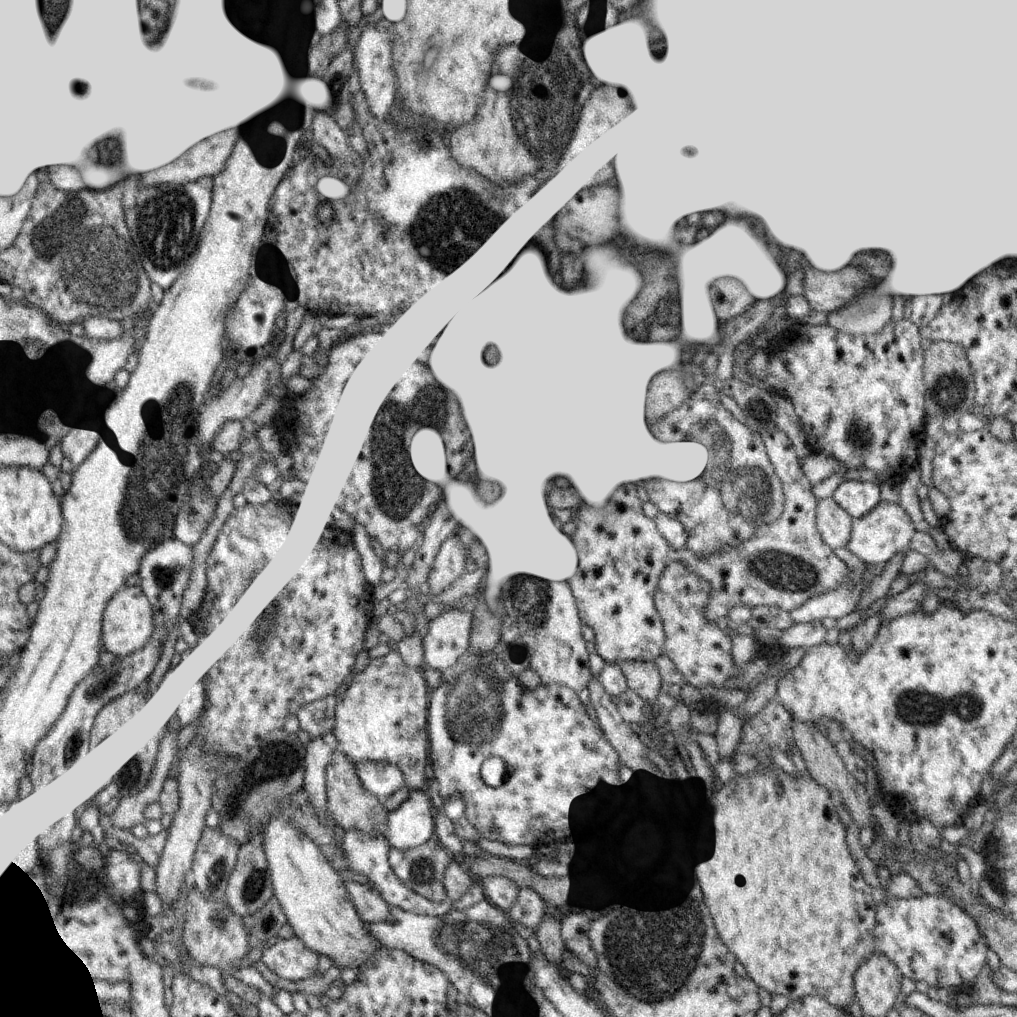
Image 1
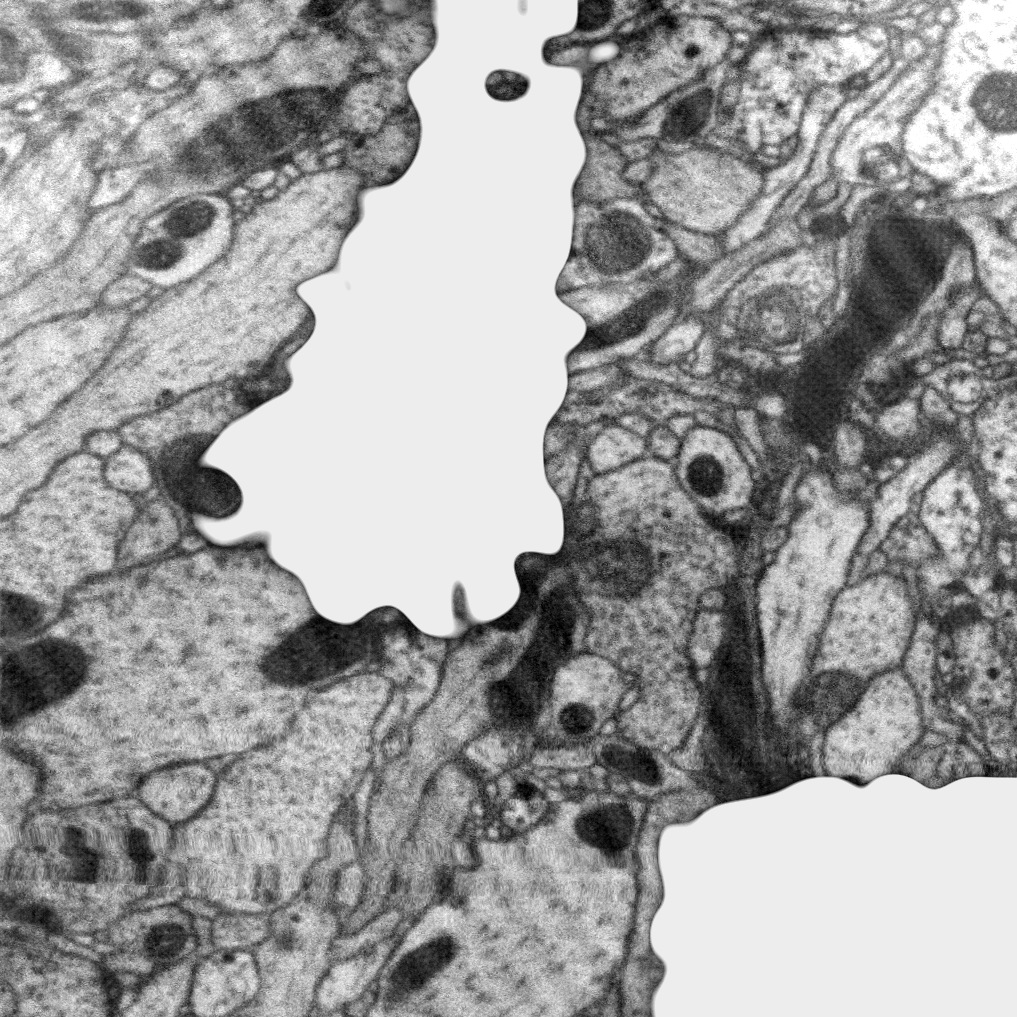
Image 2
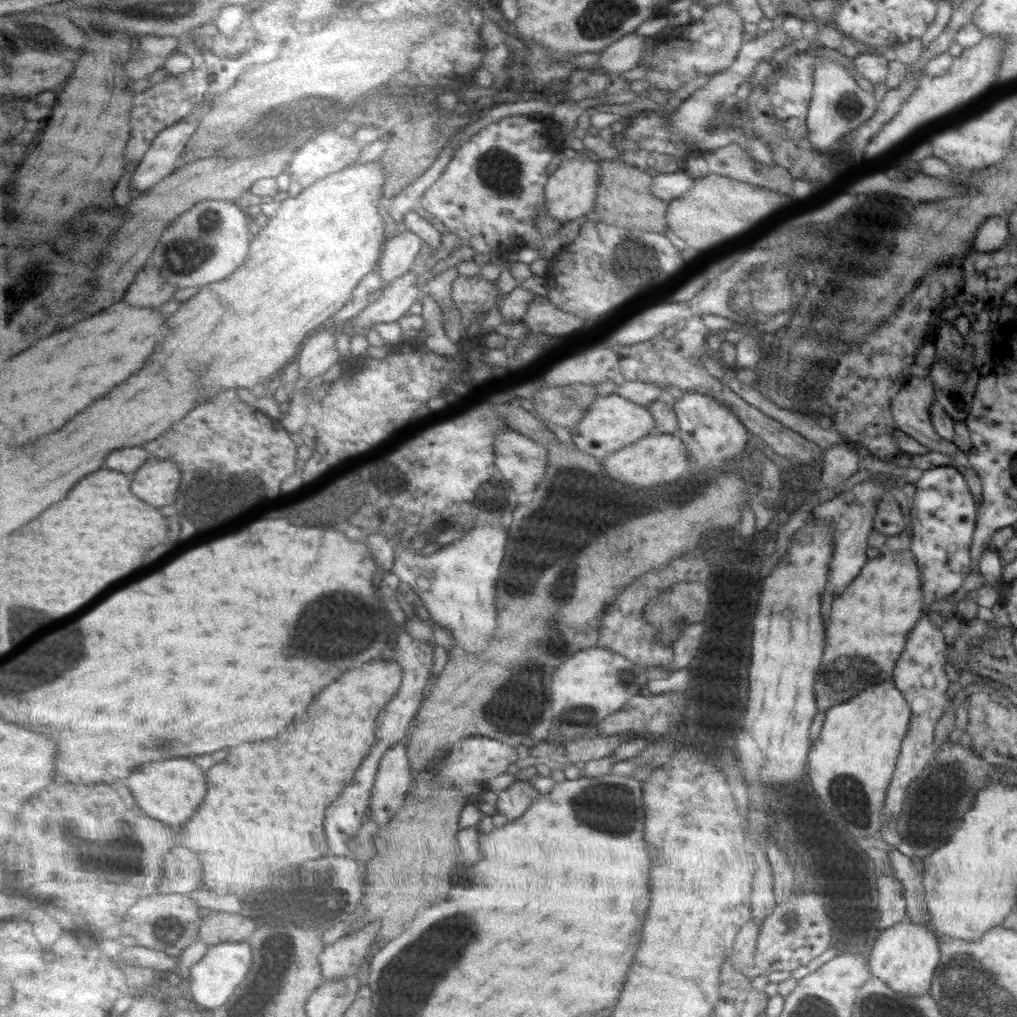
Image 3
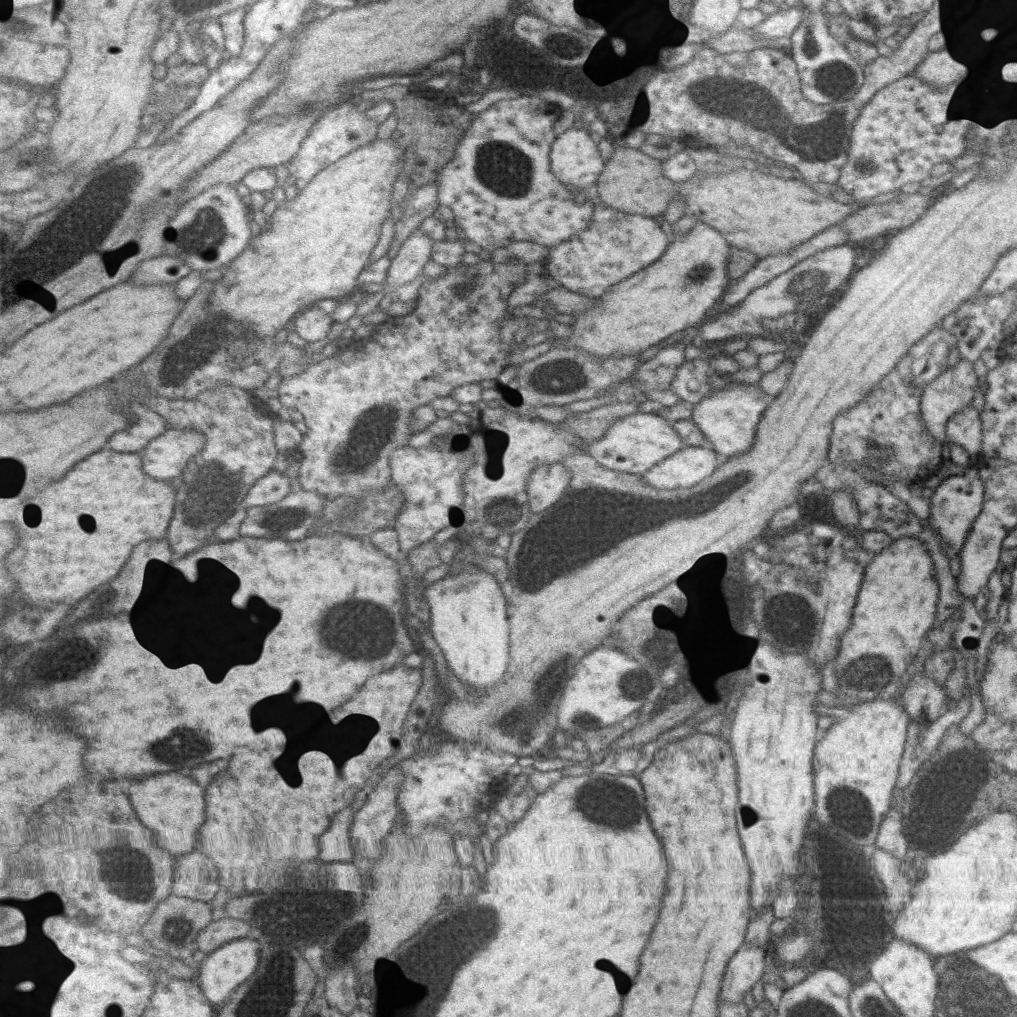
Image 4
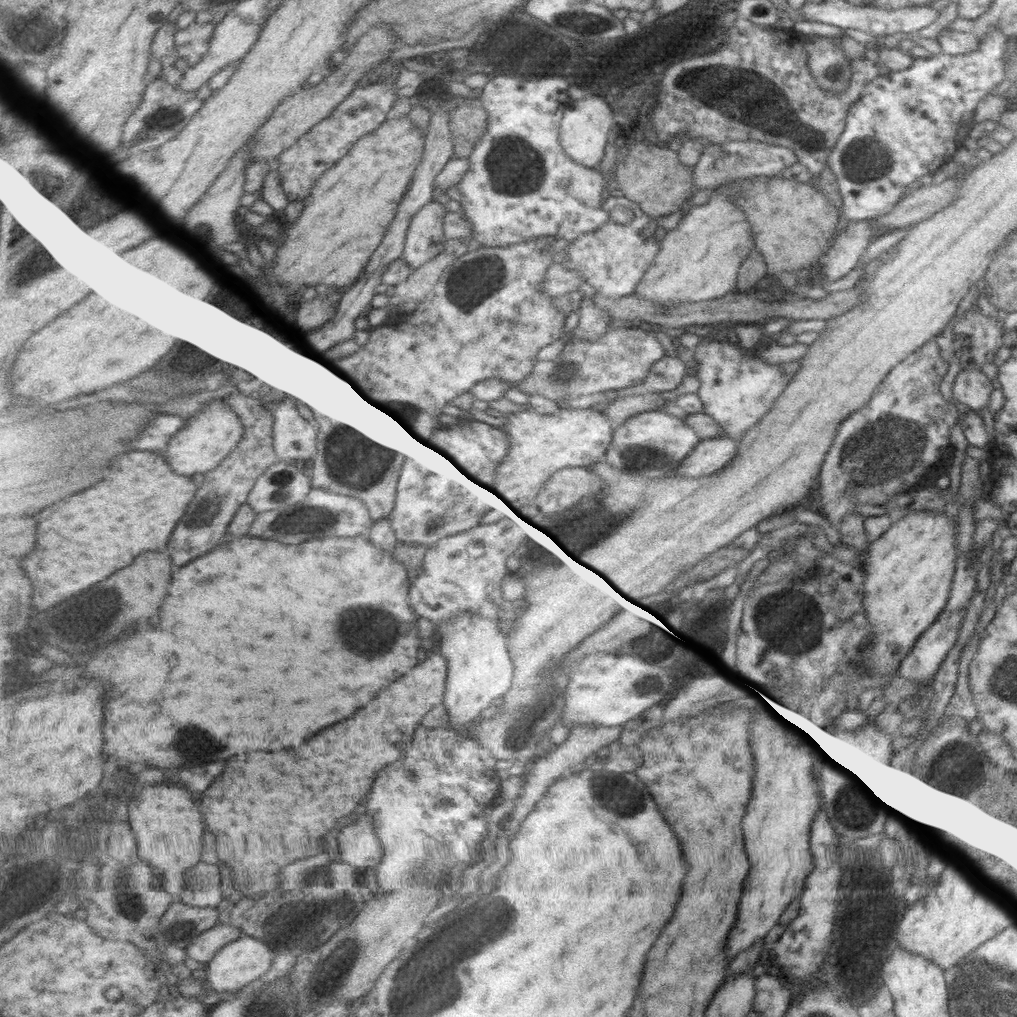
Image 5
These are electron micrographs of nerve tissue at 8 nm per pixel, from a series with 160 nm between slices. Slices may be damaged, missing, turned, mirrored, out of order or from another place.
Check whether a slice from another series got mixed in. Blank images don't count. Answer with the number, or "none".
1

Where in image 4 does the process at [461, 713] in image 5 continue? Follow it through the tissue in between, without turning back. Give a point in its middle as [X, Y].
[470, 617]

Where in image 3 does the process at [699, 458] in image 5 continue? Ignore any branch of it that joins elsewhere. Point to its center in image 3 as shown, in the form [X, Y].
[663, 458]

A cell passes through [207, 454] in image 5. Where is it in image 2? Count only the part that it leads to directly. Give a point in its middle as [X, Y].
[129, 469]

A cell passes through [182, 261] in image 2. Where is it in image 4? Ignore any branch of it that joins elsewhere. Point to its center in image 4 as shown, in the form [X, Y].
[212, 230]

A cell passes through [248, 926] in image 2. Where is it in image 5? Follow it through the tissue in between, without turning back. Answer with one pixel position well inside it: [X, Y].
[204, 947]

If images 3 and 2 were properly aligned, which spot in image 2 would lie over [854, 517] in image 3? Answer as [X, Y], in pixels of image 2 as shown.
[859, 526]

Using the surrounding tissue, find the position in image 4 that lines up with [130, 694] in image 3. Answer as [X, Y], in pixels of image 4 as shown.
[137, 706]

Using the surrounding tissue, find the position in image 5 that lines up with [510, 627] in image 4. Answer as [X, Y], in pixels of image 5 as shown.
[508, 633]

